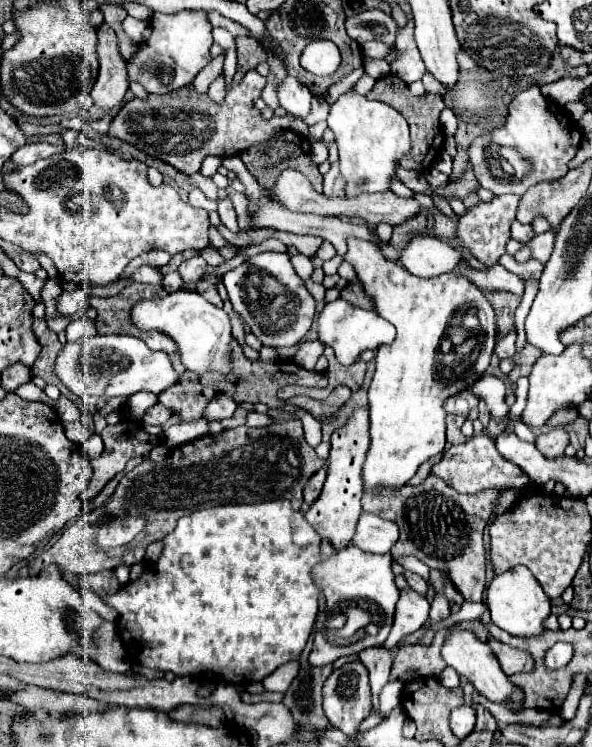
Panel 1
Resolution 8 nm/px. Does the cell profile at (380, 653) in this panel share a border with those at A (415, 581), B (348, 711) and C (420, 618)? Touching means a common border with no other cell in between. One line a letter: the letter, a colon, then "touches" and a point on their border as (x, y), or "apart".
A: apart
B: touches (368, 682)
C: touches (388, 648)

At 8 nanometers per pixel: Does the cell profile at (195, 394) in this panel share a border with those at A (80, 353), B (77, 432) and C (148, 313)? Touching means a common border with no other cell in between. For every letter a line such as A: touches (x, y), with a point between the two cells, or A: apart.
A: touches (169, 387)
B: apart
C: touches (193, 372)

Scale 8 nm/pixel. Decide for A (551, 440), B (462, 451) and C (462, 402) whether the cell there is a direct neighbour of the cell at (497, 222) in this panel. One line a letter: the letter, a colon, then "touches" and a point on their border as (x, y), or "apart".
A: apart
B: apart
C: apart

